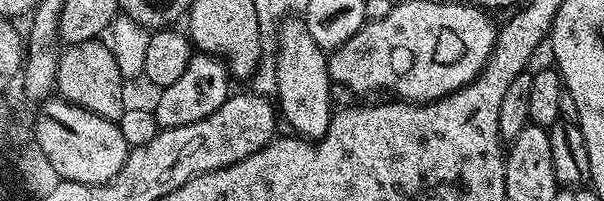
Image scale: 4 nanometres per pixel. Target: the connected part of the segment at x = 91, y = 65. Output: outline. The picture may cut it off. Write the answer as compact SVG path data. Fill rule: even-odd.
M100 38L66 46L57 60L56 94L69 103L79 105L104 119L119 121L127 110L125 103L126 80L120 75L113 51Z

